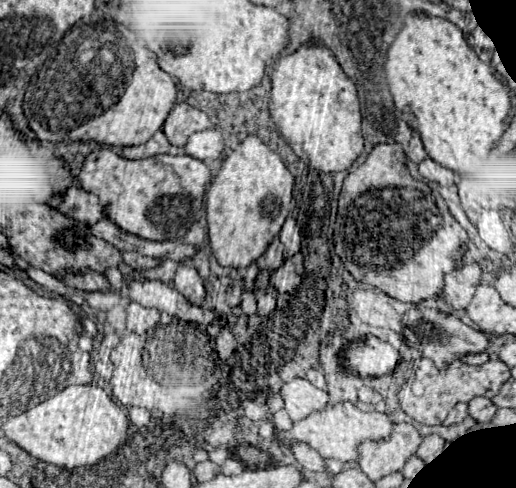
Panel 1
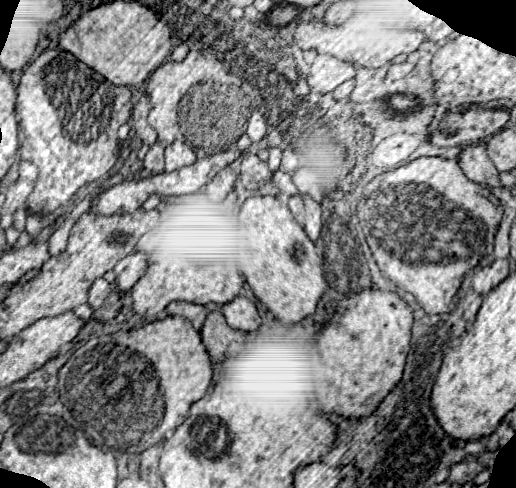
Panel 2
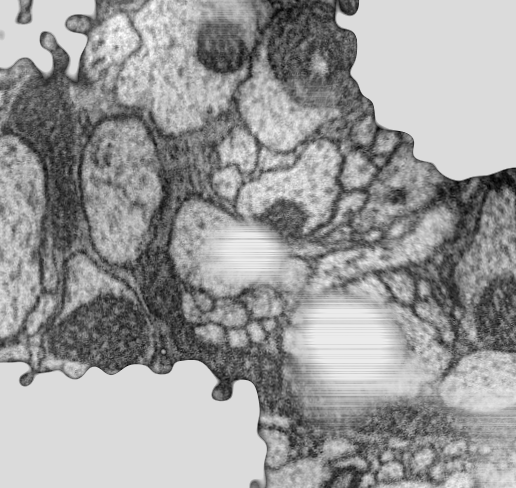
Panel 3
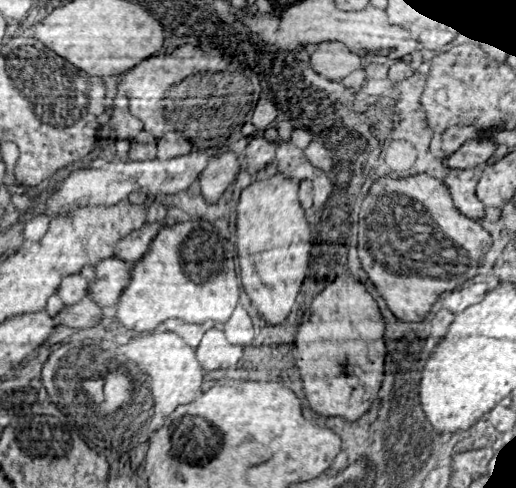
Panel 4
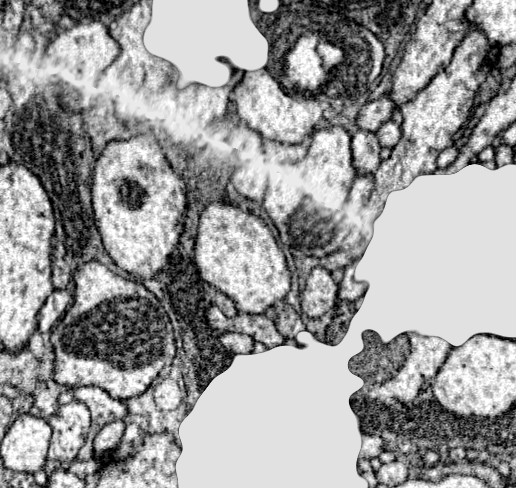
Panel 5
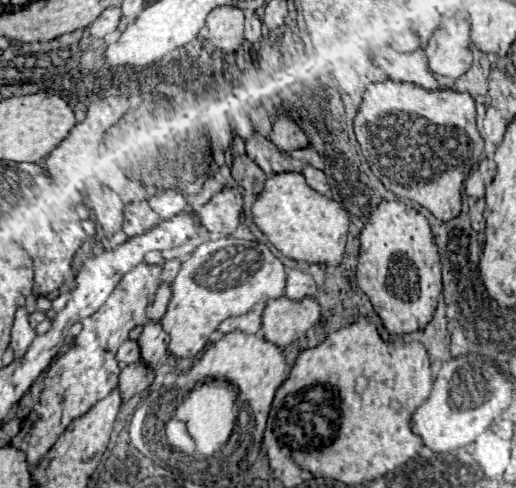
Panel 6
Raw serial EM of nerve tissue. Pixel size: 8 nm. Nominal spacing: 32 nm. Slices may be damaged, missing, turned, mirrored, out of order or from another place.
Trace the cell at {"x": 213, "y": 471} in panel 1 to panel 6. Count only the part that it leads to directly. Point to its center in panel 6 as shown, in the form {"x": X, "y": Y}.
{"x": 106, "y": 21}

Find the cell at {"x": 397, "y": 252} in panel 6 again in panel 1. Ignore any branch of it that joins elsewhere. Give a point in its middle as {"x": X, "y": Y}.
{"x": 317, "y": 113}

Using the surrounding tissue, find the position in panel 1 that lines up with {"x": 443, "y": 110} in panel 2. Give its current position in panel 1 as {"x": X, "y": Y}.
{"x": 415, "y": 350}

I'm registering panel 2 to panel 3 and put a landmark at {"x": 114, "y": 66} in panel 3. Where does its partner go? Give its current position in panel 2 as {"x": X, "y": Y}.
{"x": 332, "y": 460}

